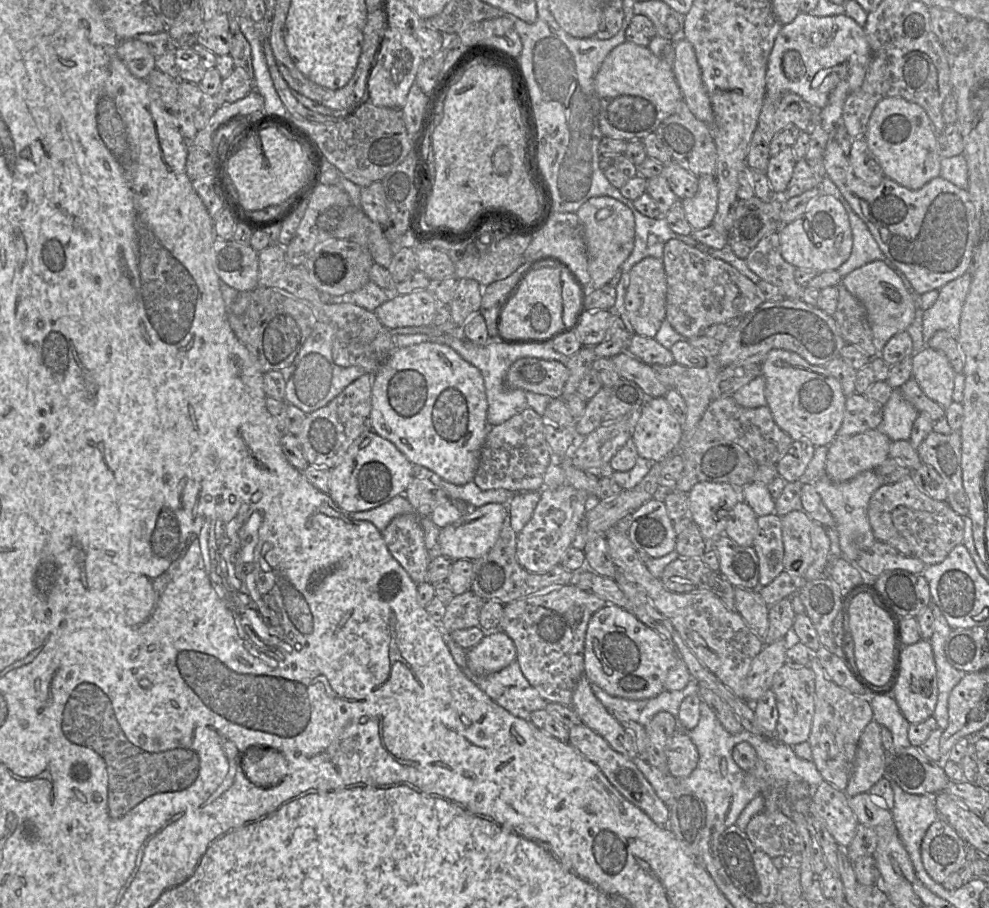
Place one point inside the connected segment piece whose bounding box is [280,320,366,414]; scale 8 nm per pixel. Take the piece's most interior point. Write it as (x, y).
(313, 379)

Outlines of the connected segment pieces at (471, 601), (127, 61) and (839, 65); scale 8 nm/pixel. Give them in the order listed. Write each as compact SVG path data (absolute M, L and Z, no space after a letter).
M471 589L455 595L446 605L445 615L440 623L445 633L479 626L479 615L486 600Z
M137 39L120 41L117 50L119 58L138 79L146 80L149 73L156 68L155 56Z
M800 12L789 24L782 25L768 59L765 98L781 99L785 93L794 93L806 103L824 108L831 92L841 79L848 81L852 91L862 85L871 61L871 50L863 26L847 15L817 17Z

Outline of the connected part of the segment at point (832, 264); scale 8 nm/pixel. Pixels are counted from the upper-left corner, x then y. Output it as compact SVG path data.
M826 194L814 198L800 218L781 226L778 235L782 257L797 269L817 272L837 270L847 261L853 247L852 231L844 201Z

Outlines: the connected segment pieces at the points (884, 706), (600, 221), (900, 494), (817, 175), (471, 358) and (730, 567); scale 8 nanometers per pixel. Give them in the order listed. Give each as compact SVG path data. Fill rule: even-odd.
M893 696L872 697L870 704L873 720L891 732L893 748L909 747L908 729L910 723L903 716Z
M608 196L590 198L576 213L582 225L582 235L589 260L591 278L589 288L599 289L609 283L631 254L634 248L635 218L629 207Z
M910 476L894 484L884 484L873 493L868 505L868 518L876 540L892 546L904 556L912 556L908 541L899 533L892 522L891 513L899 506L931 513L939 513L950 506L946 501L935 500L921 491Z
M807 155L797 160L787 188L783 194L775 194L776 196L780 196L783 200L789 199L820 186L826 176L823 161L811 165L806 157Z
M397 334L394 335L396 348L408 347L422 342L445 344L457 352L465 361L472 364L480 372L484 380L487 397L487 423L489 427L499 425L516 414L528 408L526 393L521 389L505 387L505 376L509 367L518 359L524 357L551 360L566 364L567 356L555 351L550 344L508 345L492 340L486 345L476 345L467 339L459 339L451 335L427 336L426 334Z
M726 535L708 541L719 556L719 572L735 587L757 590L759 560L752 546L740 546Z

